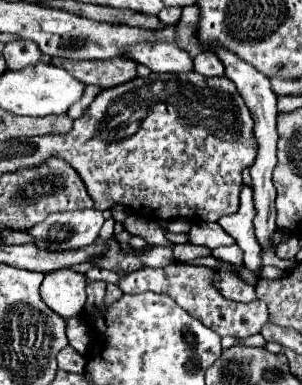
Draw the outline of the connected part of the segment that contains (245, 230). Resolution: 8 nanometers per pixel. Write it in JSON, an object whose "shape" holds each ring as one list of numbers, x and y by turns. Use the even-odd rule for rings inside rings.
{"shape":[[244,184,240,192,240,210,236,214,220,218,218,224,244,250,244,266,260,278,258,270,262,262,260,262,260,246,258,246,258,240,254,238,254,214,256,214,254,188,250,184]]}

